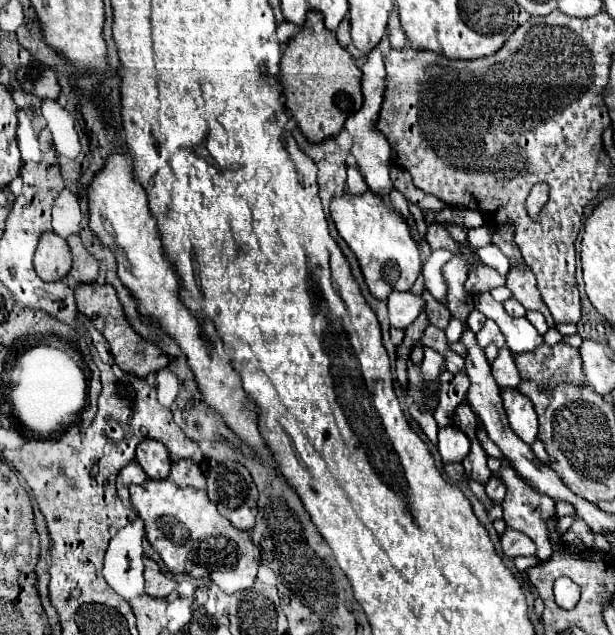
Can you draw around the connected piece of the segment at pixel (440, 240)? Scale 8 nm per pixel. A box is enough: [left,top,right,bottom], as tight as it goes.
[425,225,457,255]

